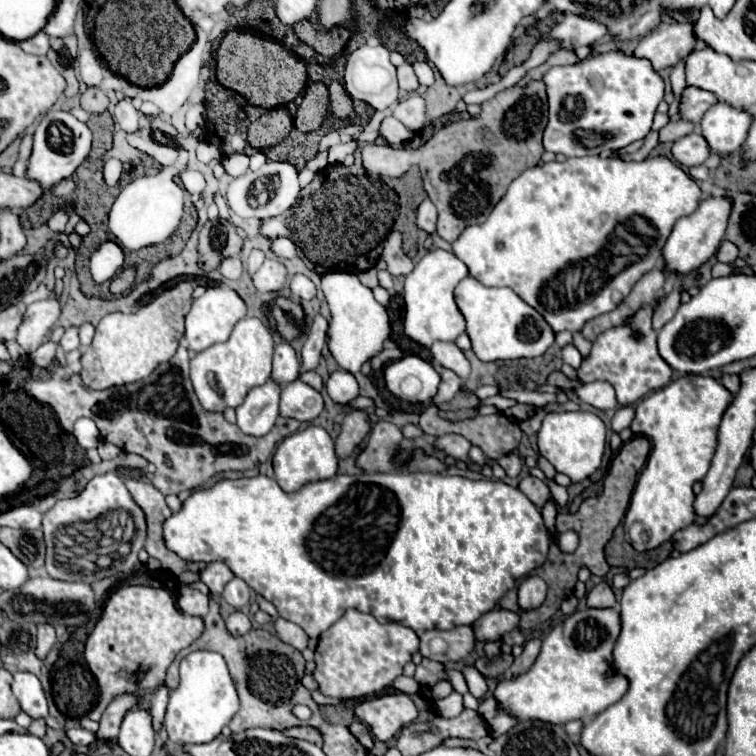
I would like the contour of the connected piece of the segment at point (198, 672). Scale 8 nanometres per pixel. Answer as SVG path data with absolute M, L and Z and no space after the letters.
M193 651L181 661L181 681L177 689L169 691L169 703L165 713L165 729L173 743L179 745L197 745L197 743L209 743L215 737L221 735L221 729L233 719L233 715L239 711L239 697L233 687L231 675L227 671L225 659L215 651Z

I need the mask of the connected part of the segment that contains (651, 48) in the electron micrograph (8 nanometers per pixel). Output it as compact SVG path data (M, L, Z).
M663 23L659 29L655 29L637 43L633 57L651 61L651 67L659 73L661 69L673 67L679 59L687 57L695 41L697 39L693 35L693 23Z

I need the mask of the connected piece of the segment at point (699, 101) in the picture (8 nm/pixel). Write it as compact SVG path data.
M687 85L681 93L681 103L679 103L679 115L685 121L699 123L701 117L709 107L717 103L717 97L713 93L707 93L705 89L699 89L695 85Z

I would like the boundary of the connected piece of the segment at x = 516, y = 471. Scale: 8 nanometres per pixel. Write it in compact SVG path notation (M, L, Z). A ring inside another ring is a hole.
M511 451L511 453L507 453L505 457L499 459L499 465L505 469L505 473L507 473L509 477L517 477L517 475L521 475L523 459L521 459L515 451Z

